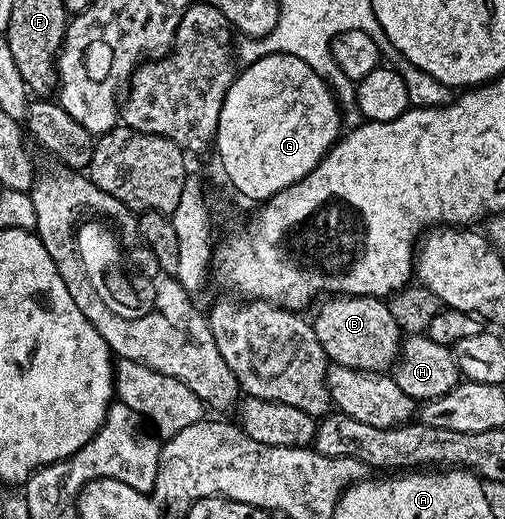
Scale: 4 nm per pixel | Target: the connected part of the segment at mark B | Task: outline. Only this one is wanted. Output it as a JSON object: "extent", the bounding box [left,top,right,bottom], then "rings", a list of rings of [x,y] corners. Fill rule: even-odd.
{"extent":[311,295,403,373],"rings":[[[333,295],[320,304],[316,306],[317,318],[312,318],[311,324],[326,357],[333,365],[372,373],[392,370],[401,351],[403,334],[395,319],[391,319],[388,304],[382,298]]]}

